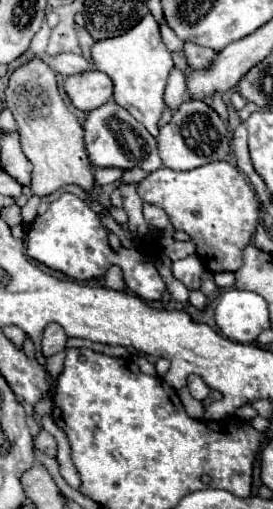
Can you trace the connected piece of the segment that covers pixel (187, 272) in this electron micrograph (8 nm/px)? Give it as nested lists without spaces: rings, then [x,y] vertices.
[[[193,255],[193,257],[183,259],[183,261],[173,261],[173,265],[171,265],[173,277],[179,279],[189,291],[195,291],[201,287],[203,271],[205,271],[205,267],[203,267],[199,255]]]

